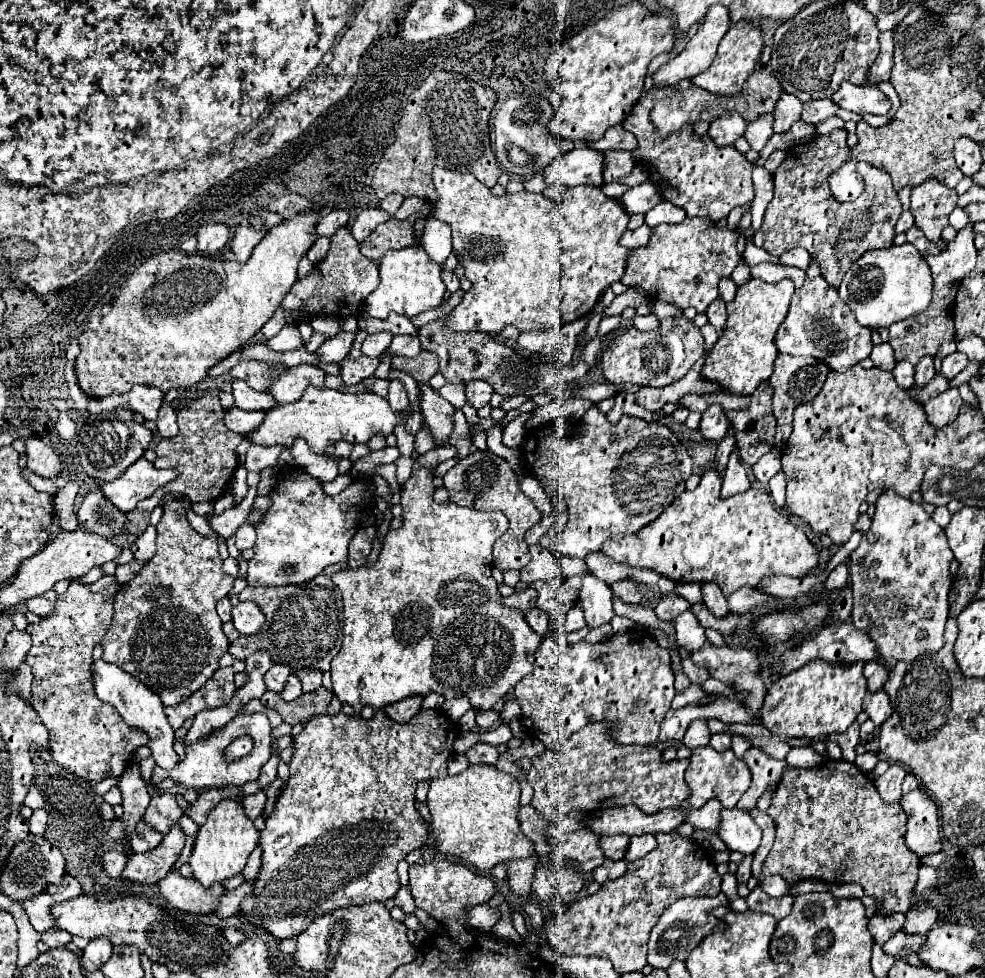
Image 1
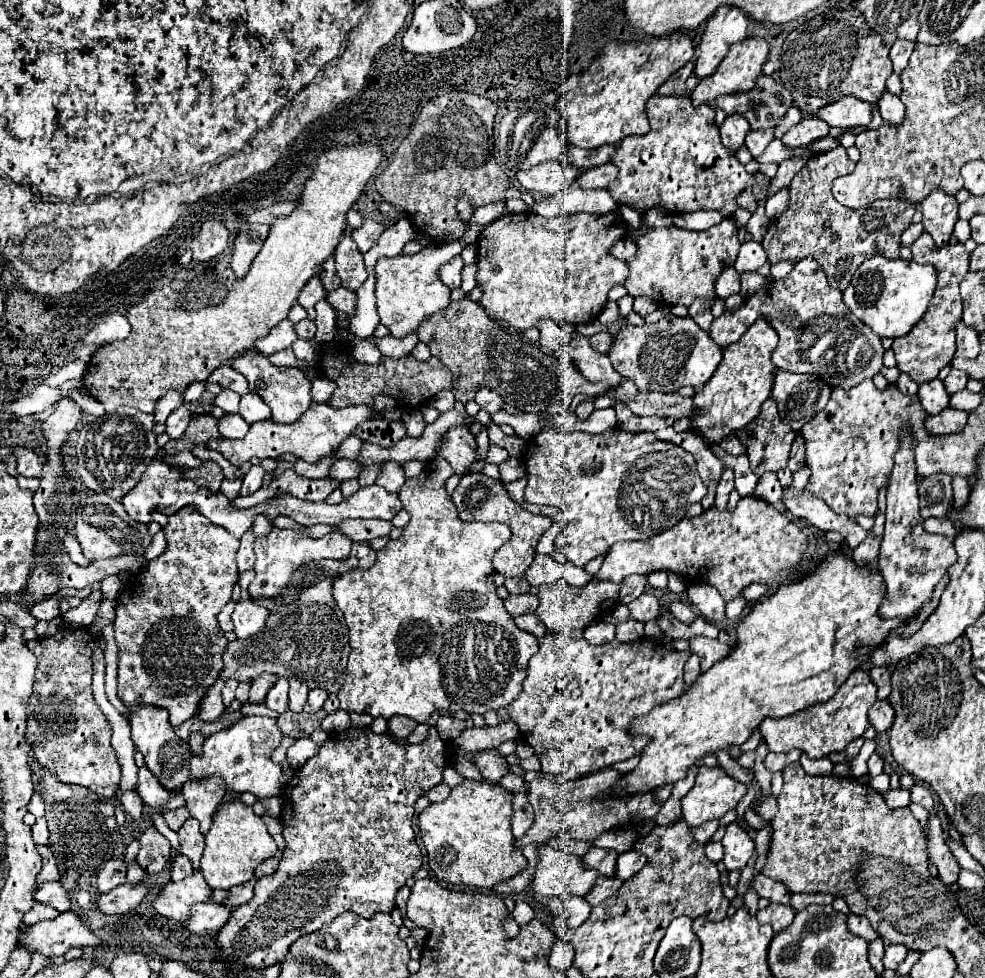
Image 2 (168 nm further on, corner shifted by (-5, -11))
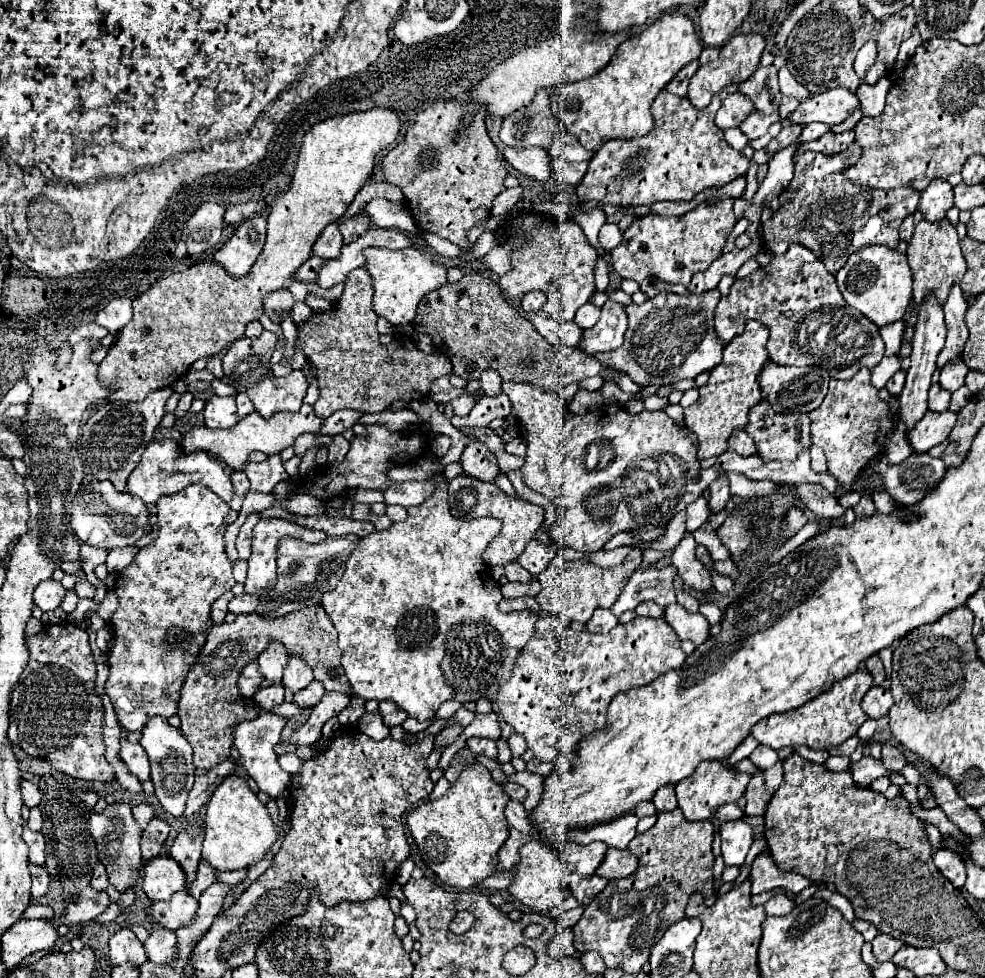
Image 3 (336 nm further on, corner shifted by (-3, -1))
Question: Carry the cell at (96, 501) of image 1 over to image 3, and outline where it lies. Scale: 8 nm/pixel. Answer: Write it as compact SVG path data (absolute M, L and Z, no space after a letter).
M89 481L81 483L71 509L71 527L75 535L93 547L99 549L113 549L113 547L125 547L135 545L141 537L149 535L149 513L143 501L131 497L129 493L117 491L111 481Z

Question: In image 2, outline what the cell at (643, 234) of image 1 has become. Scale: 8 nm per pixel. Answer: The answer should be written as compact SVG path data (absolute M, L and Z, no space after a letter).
M629 237L619 239L613 247L609 247L609 255L617 257L617 259L623 259L623 261L627 261L631 255L635 255L635 251L637 251L637 247L635 247L633 239L629 239Z

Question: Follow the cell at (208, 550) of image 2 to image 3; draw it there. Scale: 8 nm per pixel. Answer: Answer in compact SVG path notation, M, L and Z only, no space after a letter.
M189 485L181 493L161 497L157 501L159 537L151 545L145 545L135 561L117 575L115 593L119 607L109 623L115 643L109 651L111 673L105 683L105 693L113 701L119 723L129 731L141 729L153 715L177 715L181 687L189 669L197 663L207 631L213 625L211 605L235 585L233 565L227 559L223 541L229 511L231 507L203 485Z

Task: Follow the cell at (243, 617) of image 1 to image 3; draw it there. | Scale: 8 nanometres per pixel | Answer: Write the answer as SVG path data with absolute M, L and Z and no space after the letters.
M243 593L243 595L233 597L233 599L229 601L229 611L231 611L231 613L235 613L235 615L255 613L257 603L259 603L259 599L257 599L255 595L247 595L247 593Z

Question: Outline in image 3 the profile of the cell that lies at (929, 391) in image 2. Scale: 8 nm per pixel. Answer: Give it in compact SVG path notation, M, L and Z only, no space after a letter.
M933 383L931 389L929 389L929 409L931 411L947 411L949 409L949 399L951 399L951 393L945 391L939 383Z

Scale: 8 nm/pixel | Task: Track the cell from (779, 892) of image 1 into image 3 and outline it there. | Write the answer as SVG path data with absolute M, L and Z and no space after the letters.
M703 761L703 763L699 763L699 767L695 769L695 773L691 777L687 777L675 785L675 793L677 793L677 801L679 801L679 807L685 815L685 819L703 821L703 819L711 819L713 813L717 811L717 807L721 807L725 803L735 803L743 795L747 783L749 783L747 773L737 773L721 761Z

